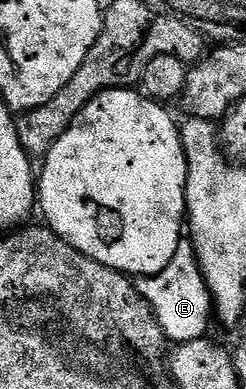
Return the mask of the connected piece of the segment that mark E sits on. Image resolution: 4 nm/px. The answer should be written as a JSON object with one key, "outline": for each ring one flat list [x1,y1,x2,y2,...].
{"outline":[[181,243,179,250,175,250,175,258,171,258,171,262,167,262,167,266,159,270,159,274,142,276,136,281,136,285,138,292,151,306,159,326,165,331,166,341,179,345,206,339,209,316,211,320,215,309,192,243]]}

